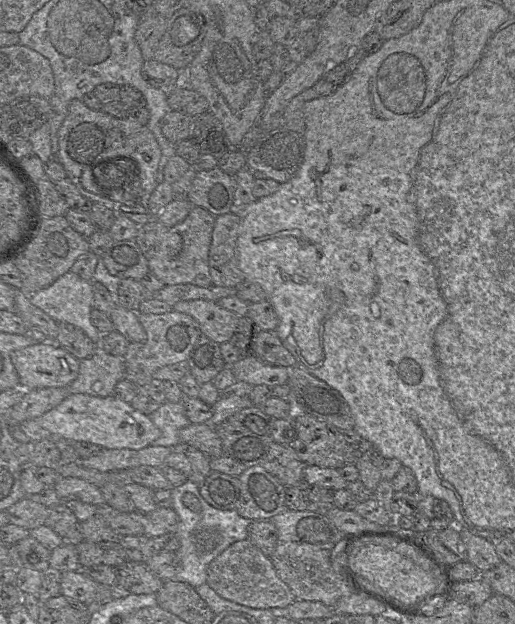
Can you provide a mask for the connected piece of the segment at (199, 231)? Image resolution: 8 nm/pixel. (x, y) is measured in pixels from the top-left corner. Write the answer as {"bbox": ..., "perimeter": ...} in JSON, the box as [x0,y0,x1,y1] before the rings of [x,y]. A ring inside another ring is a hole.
{"bbox":[135,207,216,285],"perimeter":[[[192,207],[188,216],[174,226],[166,226],[156,218],[138,227],[135,242],[146,258],[149,272],[164,285],[212,285],[209,250],[216,217],[201,207]]]}

